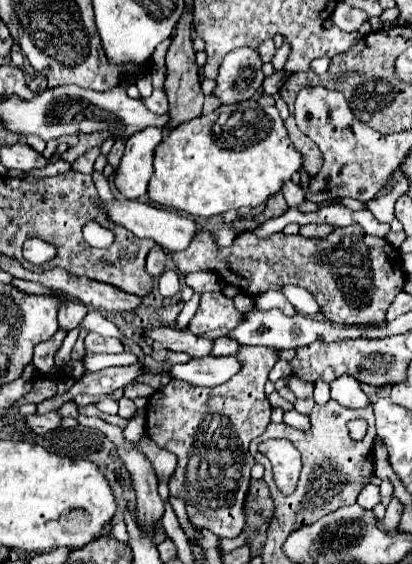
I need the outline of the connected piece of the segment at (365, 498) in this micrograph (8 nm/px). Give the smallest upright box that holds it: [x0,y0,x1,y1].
[356,485,380,509]

